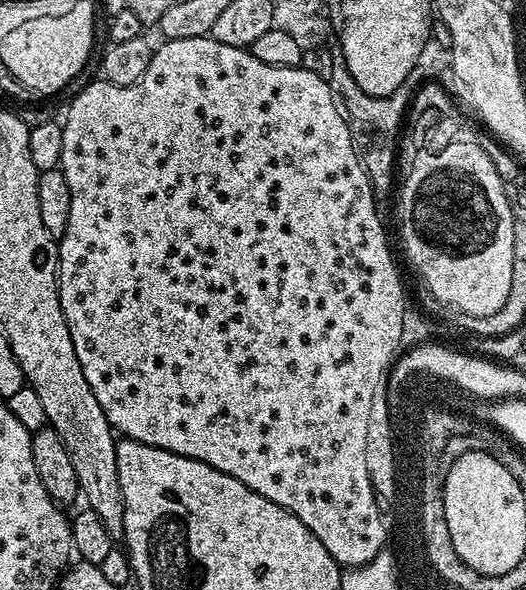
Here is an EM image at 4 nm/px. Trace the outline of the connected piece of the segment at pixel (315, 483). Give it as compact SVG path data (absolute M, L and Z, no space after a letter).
M203 35L203 36L202 36L202 37L186 37L186 38L185 38L185 39L169 39L169 40L167 40L167 41L164 41L164 42L161 42L161 43L160 43L160 44L159 44L159 46L157 46L157 49L156 49L156 52L154 52L154 54L153 54L153 55L152 55L152 60L151 60L151 61L150 61L150 69L146 69L146 73L142 73L142 77L141 77L141 78L140 78L140 80L138 80L138 82L137 82L137 83L135 83L135 84L134 84L134 85L126 85L126 86L125 86L125 87L119 87L119 86L118 86L118 85L110 85L110 84L109 84L109 83L105 83L105 82L103 82L103 81L95 81L95 82L96 82L96 83L88 83L88 84L86 84L86 85L85 85L85 87L84 87L84 88L82 88L82 89L81 89L81 91L80 91L80 92L78 92L78 93L77 93L77 95L76 95L76 96L74 96L74 97L73 97L73 99L72 99L72 104L70 104L70 105L69 105L69 107L68 107L68 116L66 116L66 117L65 117L65 118L64 118L64 117L63 117L63 119L62 119L62 124L63 124L63 128L64 128L64 132L63 132L63 133L62 133L62 153L61 153L61 159L60 159L60 163L59 163L59 166L58 166L58 167L59 167L59 170L61 170L61 171L63 171L63 172L64 172L64 176L65 176L65 177L66 177L66 185L70 185L70 221L69 221L69 222L68 222L68 224L67 224L67 225L66 225L66 233L65 233L65 234L64 234L64 235L63 235L63 236L62 236L62 237L61 237L61 238L60 238L60 240L58 240L58 250L59 250L59 252L60 252L60 265L59 265L59 268L58 268L58 282L59 282L59 284L60 284L60 304L61 304L61 305L62 305L62 313L63 313L63 314L64 314L64 316L65 316L65 317L66 317L66 325L67 325L67 326L68 326L68 328L69 328L69 329L70 329L70 341L112 341L112 319L140 319L140 323L124 323L124 339L156 339L156 331L192 331L192 339L196 339L196 347L204 347L204 371L203 371L203 373L202 373L202 377L203 377L203 379L204 379L204 453L202 453L202 455L199 455L199 457L197 457L197 460L198 460L198 461L202 461L202 462L203 462L203 463L205 463L205 464L206 464L206 465L210 465L210 466L211 466L211 467L213 467L213 468L214 468L214 469L218 469L218 470L219 470L219 471L221 471L221 472L222 472L222 473L226 473L226 474L227 474L227 475L229 475L229 476L230 476L230 477L234 477L234 478L235 478L235 479L237 479L237 480L238 480L238 481L242 481L242 485L246 485L246 486L247 486L247 487L249 487L249 488L250 488L250 489L254 489L254 493L262 493L262 497L266 497L266 498L267 498L267 499L269 499L269 500L270 500L270 501L274 501L274 502L275 502L275 503L277 503L277 504L278 504L278 505L282 505L282 506L283 506L283 507L284 507L284 508L286 508L286 510L287 510L287 511L289 511L289 512L290 512L290 513L294 513L294 514L295 514L295 515L296 515L296 516L297 516L297 517L298 517L298 521L302 521L302 525L306 525L306 529L310 529L310 530L311 530L311 531L312 531L312 532L313 532L313 533L314 533L314 537L318 537L318 541L322 541L322 545L326 545L326 553L330 553L330 557L334 557L334 561L335 561L335 562L336 562L336 563L338 563L338 564L340 564L340 566L341 566L341 568L344 568L344 569L347 569L347 568L353 568L353 567L358 567L358 566L362 566L362 565L363 565L363 564L364 564L364 563L368 563L368 562L370 562L370 561L371 561L371 559L372 559L372 558L373 558L373 557L374 557L374 556L376 556L376 555L377 555L377 554L379 554L379 552L380 552L380 551L383 551L383 550L385 550L385 547L386 547L386 543L384 543L384 542L386 542L386 541L387 541L387 543L388 543L388 542L389 542L389 539L390 539L390 531L389 531L389 528L388 528L388 527L386 527L386 528L384 528L384 519L383 519L383 517L382 517L382 516L380 516L380 507L379 507L379 505L378 505L378 504L376 504L376 491L375 491L375 489L374 489L374 488L372 488L372 475L371 475L371 473L370 473L370 472L368 472L368 434L370 434L370 433L371 433L371 431L372 431L372 410L374 410L374 409L375 409L375 407L376 407L376 394L378 394L378 393L379 393L379 391L380 391L380 386L381 386L381 387L382 387L382 388L383 388L383 387L384 387L384 386L385 386L385 384L387 384L387 381L388 381L388 377L389 377L389 374L390 374L390 372L391 372L391 369L392 369L392 364L393 364L393 363L395 363L395 362L396 362L396 361L397 361L397 359L398 359L398 352L399 352L399 351L400 351L400 350L401 350L401 347L402 347L402 346L401 346L401 343L400 343L400 339L399 339L399 338L400 338L400 336L401 336L401 330L402 330L402 318L401 318L401 317L399 317L399 315L398 315L398 295L399 295L399 294L400 294L400 292L401 292L401 291L402 291L402 285L400 285L400 271L399 271L399 269L398 269L398 268L396 268L396 263L395 263L395 261L394 261L394 260L392 260L392 251L391 251L391 249L390 249L390 248L388 248L388 235L387 235L387 233L386 233L386 232L384 232L384 223L383 223L383 221L382 221L382 220L380 220L380 215L379 215L379 213L378 213L378 212L376 212L376 205L378 205L378 196L377 196L377 195L368 195L368 190L367 190L367 189L366 189L366 185L365 185L365 184L364 184L364 171L360 171L360 170L358 170L358 169L357 169L357 167L356 167L356 158L355 158L355 157L354 157L354 156L353 156L353 150L354 150L354 148L355 148L355 147L356 147L356 144L354 144L354 142L353 142L353 134L352 134L352 129L351 129L351 126L350 126L350 123L349 123L349 120L348 120L348 119L347 119L347 118L346 118L346 115L345 115L345 112L344 112L344 111L343 111L343 110L342 110L342 107L341 107L341 104L340 104L340 103L339 103L339 102L338 102L338 99L337 99L337 97L335 97L335 95L333 95L333 94L332 94L332 91L331 91L331 85L330 85L330 83L329 83L329 80L327 80L327 79L323 79L323 78L322 78L322 77L318 77L318 76L317 76L317 75L316 75L316 74L315 74L315 73L313 73L313 72L312 72L312 71L307 71L307 70L306 70L306 69L305 69L305 67L303 67L303 65L301 65L301 66L299 66L299 67L279 67L279 66L278 66L278 65L266 65L266 61L258 61L258 57L254 57L254 56L253 56L253 55L252 55L252 53L251 53L251 50L248 50L248 49L245 49L245 48L242 48L242 47L235 47L235 46L234 46L234 45L222 45L222 41L218 41L218 40L217 40L217 39L213 39L213 38L211 38L211 37L209 37L209 36L208 36L208 35Z

